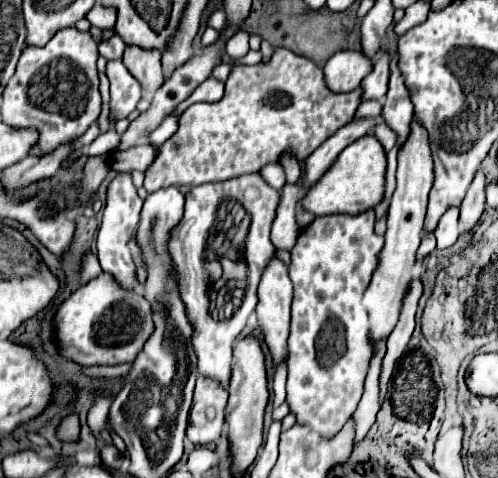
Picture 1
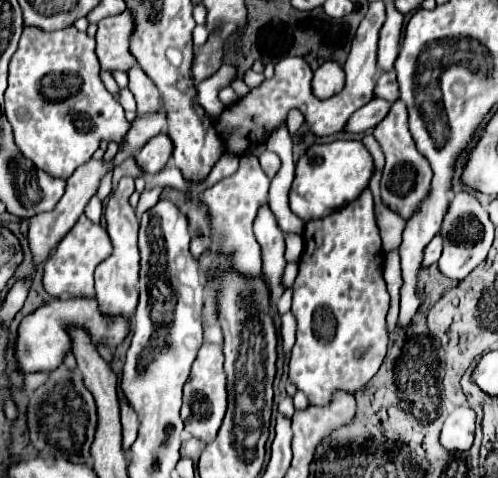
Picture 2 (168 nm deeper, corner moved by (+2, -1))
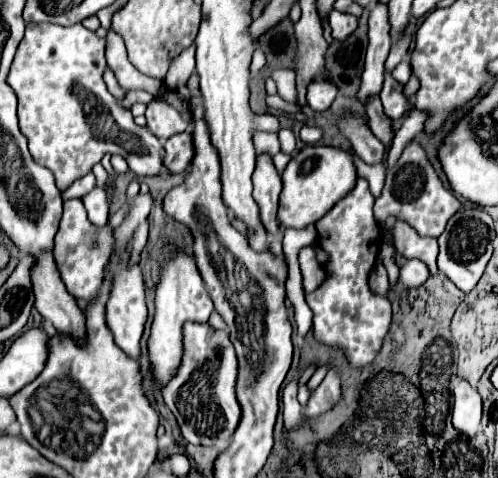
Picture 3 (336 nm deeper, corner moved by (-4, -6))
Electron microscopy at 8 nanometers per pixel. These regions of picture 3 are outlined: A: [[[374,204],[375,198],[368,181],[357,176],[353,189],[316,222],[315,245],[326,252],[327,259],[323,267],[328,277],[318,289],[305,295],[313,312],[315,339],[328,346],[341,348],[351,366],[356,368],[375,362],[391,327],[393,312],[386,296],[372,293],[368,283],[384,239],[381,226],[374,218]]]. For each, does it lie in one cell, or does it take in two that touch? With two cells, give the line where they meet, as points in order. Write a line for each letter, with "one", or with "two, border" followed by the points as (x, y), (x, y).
A: one

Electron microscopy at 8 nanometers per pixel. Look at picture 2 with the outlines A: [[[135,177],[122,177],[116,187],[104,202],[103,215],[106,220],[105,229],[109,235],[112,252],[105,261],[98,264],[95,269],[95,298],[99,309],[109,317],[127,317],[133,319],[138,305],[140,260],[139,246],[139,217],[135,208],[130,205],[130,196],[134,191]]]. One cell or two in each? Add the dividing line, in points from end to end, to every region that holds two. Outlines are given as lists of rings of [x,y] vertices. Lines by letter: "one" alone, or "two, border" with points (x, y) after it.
A: one

